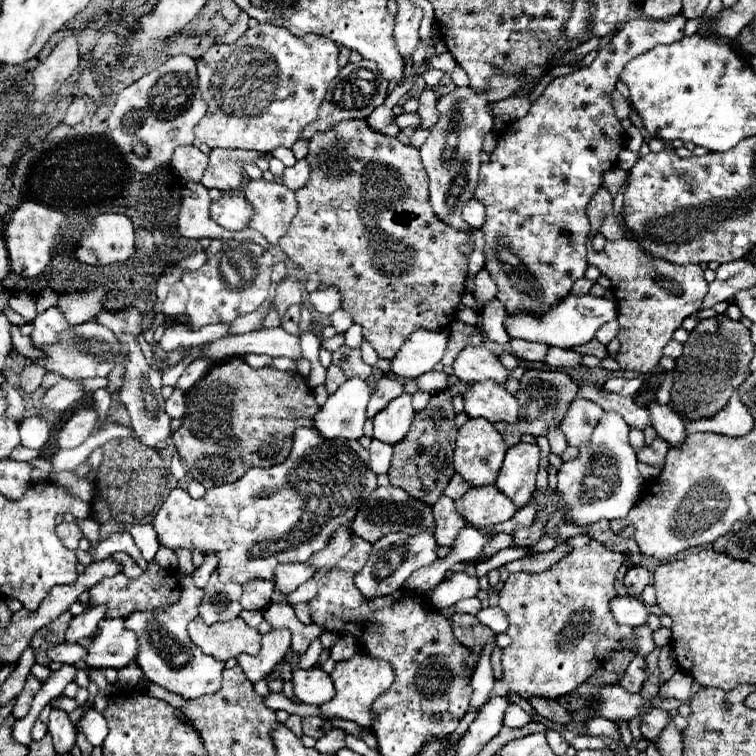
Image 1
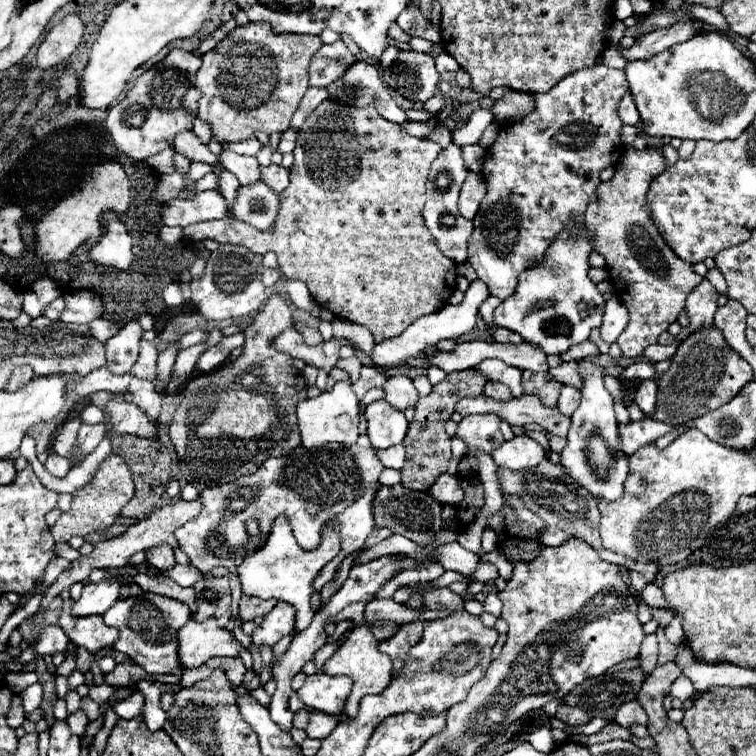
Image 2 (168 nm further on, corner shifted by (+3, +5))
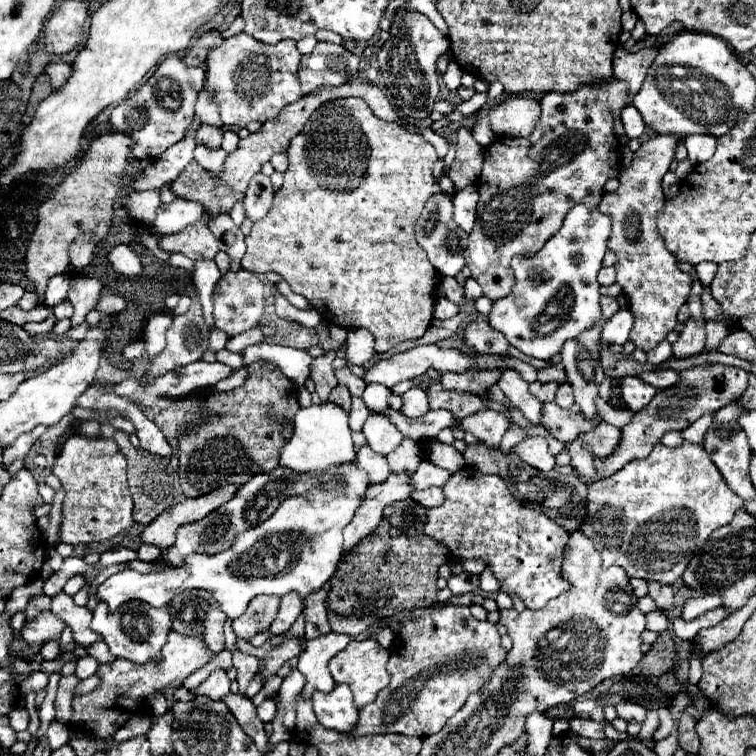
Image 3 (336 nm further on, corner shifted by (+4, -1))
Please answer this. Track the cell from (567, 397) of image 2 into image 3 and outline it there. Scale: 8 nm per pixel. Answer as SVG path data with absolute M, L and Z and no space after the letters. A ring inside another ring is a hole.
M568 383L560 385L560 389L558 389L558 393L556 393L556 403L558 403L560 407L566 407L566 409L574 405L574 395L572 395L572 387L570 387Z

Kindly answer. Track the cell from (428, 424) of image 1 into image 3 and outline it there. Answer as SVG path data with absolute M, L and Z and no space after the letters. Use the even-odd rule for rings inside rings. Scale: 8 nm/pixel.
M486 369L486 371L472 371L472 373L444 373L440 377L440 383L446 391L458 391L458 393L470 393L480 395L488 391L492 385L496 385L498 375L502 369Z

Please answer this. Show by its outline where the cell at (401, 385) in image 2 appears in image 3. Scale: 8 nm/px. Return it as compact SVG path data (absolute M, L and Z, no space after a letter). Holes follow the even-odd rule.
M420 387L408 389L402 397L402 415L406 417L422 417L428 411L428 399L426 393Z

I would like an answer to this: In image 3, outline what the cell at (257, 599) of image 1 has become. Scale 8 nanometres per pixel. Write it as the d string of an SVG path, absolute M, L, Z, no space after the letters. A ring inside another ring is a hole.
M268 595L254 597L250 601L248 609L232 621L234 633L242 639L250 639L252 635L256 635L260 631L266 631L270 621L278 613L278 605L280 605L278 597L268 597Z

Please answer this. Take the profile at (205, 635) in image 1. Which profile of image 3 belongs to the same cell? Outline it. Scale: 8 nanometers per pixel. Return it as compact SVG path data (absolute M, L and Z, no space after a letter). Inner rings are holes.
M172 631L168 635L168 641L166 641L164 649L162 649L160 665L136 665L136 663L124 661L124 659L116 659L114 663L100 665L98 675L102 677L102 685L88 695L74 697L74 701L72 701L74 717L72 717L70 723L72 723L72 727L74 725L86 727L90 733L94 733L100 739L108 739L110 735L114 735L124 723L130 720L132 711L136 707L134 703L138 703L140 699L150 697L154 691L162 691L167 698L168 710L164 717L154 717L152 719L152 729L148 733L148 741L150 741L152 753L172 753L170 731L172 731L172 706L176 701L173 696L174 689L178 689L190 673L194 673L202 665L206 665L212 657L214 657L214 653L206 647L202 635L188 637L188 635Z

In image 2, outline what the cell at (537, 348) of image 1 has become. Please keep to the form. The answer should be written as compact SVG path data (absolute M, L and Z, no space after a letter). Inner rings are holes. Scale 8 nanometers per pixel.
M495 327L493 333L491 333L491 337L493 337L493 341L497 341L497 343L521 343L521 341L523 341L517 333L513 333L513 331L509 331L509 329L503 329L503 327Z

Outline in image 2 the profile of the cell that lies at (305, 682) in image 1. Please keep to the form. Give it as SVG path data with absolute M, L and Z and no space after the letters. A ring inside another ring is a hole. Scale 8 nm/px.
M321 673L321 675L309 675L305 685L297 693L299 699L311 709L327 715L341 715L349 691L351 691L349 677L329 677Z

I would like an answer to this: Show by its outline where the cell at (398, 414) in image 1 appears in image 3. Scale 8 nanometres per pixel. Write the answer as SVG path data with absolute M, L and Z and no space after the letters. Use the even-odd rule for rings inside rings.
M372 413L366 419L362 433L364 433L368 445L372 449L376 449L376 453L380 453L380 455L392 453L400 445L400 441L404 439L402 433L396 429L396 425L380 413Z

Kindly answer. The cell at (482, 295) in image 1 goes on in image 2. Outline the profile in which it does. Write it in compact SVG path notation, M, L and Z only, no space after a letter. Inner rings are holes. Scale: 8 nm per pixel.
M479 279L473 281L469 285L467 293L465 293L465 299L459 305L445 305L445 307L441 307L441 311L435 311L431 315L425 315L425 317L417 319L401 335L397 335L393 339L387 339L387 341L381 341L381 343L375 343L373 345L373 351L371 351L371 361L375 365L399 367L399 365L405 365L407 359L411 359L411 357L425 355L427 353L427 347L435 347L437 341L441 341L441 339L457 339L459 335L463 335L463 333L467 333L467 331L471 331L475 327L479 305L487 297L489 297L489 291L487 291L485 283L481 283Z

